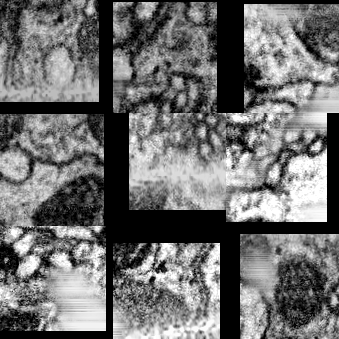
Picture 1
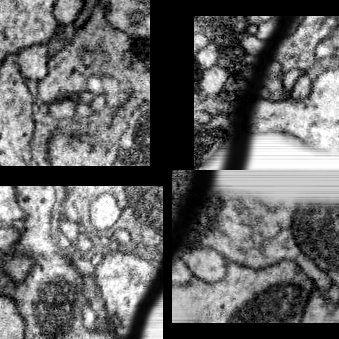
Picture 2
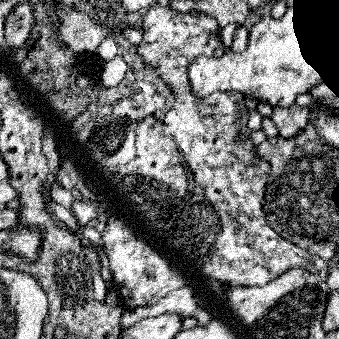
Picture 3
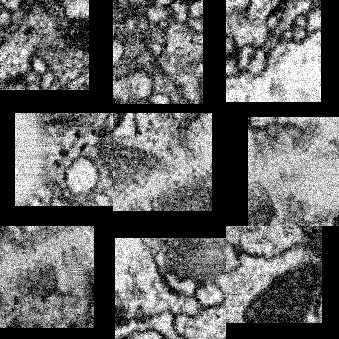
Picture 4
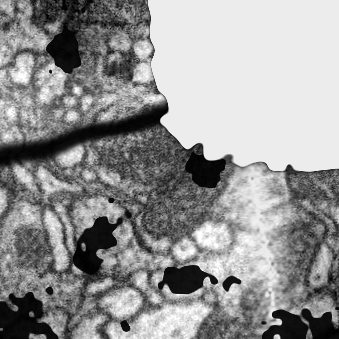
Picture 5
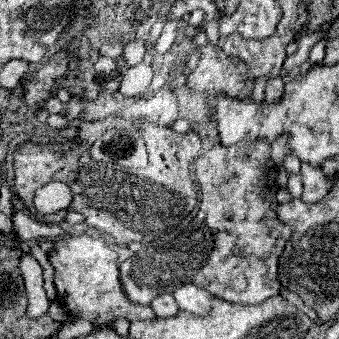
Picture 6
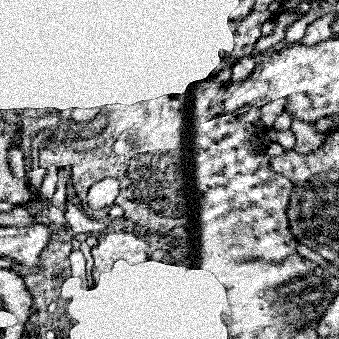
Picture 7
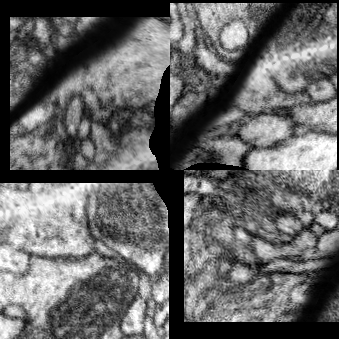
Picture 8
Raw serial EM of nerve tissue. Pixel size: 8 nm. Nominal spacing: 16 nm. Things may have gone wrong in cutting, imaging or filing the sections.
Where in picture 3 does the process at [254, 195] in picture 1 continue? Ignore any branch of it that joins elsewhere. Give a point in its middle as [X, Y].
[285, 58]

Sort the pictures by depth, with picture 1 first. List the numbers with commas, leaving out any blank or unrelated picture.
1, 2, 3, 4, 5, 6, 7, 8

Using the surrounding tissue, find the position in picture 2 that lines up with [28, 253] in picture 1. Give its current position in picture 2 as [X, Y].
[215, 64]

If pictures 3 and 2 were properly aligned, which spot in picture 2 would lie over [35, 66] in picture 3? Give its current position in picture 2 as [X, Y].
[87, 46]

